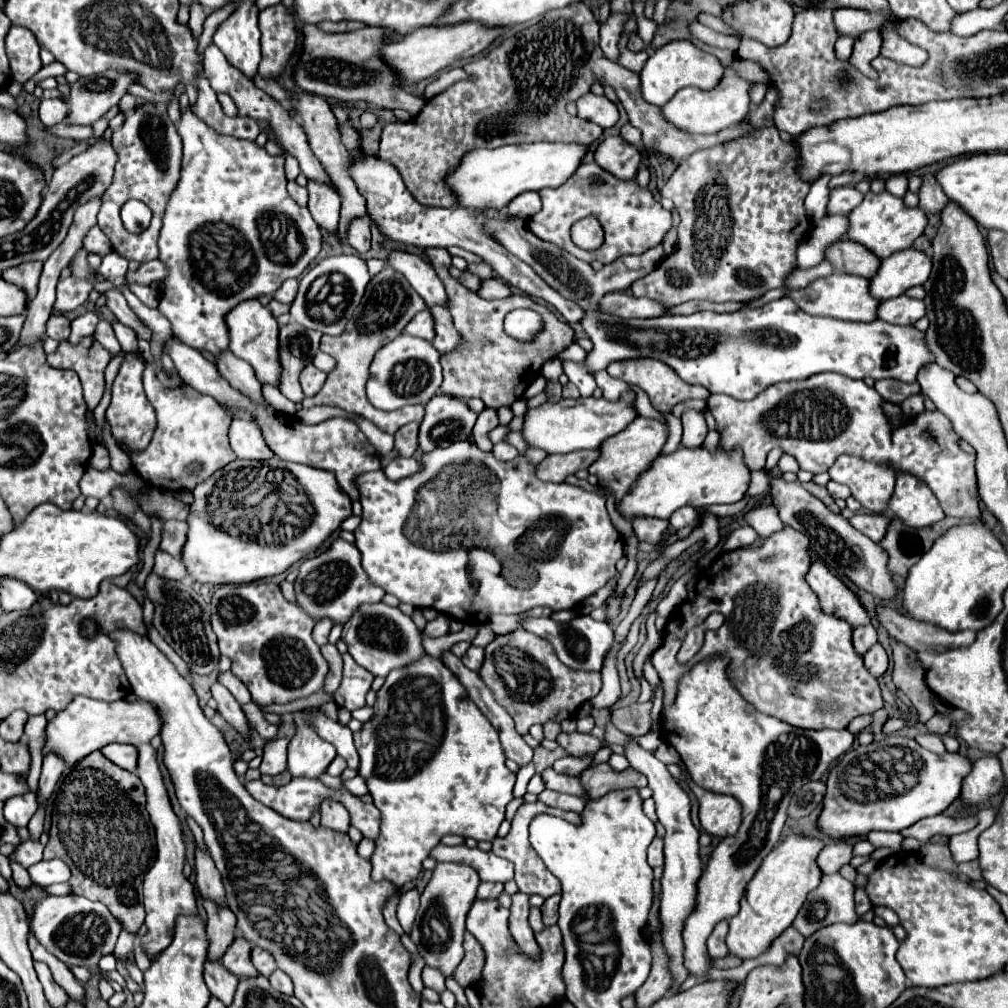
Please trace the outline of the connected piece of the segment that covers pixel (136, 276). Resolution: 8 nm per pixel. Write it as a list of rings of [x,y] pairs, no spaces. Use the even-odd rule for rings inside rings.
[[[154,259],[150,263],[140,265],[138,271],[128,273],[126,275],[126,283],[136,281],[136,283],[142,283],[142,285],[150,285],[152,281],[162,281],[166,277],[168,277],[168,267],[160,259]]]

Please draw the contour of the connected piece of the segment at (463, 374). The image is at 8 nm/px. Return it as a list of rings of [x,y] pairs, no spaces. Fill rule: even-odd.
[[[436,247],[424,249],[424,255],[432,263],[438,277],[442,279],[450,299],[448,311],[454,317],[454,327],[462,331],[462,351],[456,351],[454,355],[442,355],[440,359],[444,369],[444,383],[440,391],[458,395],[462,399],[480,397],[486,403],[486,407],[492,407],[492,409],[500,409],[504,405],[510,407],[516,399],[524,395],[528,385],[540,375],[542,365],[572,343],[574,339],[572,327],[566,321],[558,319],[546,305],[532,301],[524,293],[512,293],[510,297],[496,299],[496,301],[480,299],[474,291],[466,289],[454,277],[450,277],[448,267],[452,257],[446,249],[436,249]],[[512,309],[532,309],[540,313],[544,327],[534,335],[532,341],[520,341],[506,335],[504,317]]]

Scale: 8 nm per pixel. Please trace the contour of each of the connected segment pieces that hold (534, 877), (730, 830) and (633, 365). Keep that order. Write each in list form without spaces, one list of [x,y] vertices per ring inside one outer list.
[[[536,801],[536,803],[524,803],[524,805],[518,809],[518,813],[514,815],[512,827],[510,827],[508,835],[506,835],[506,837],[496,837],[496,839],[492,841],[492,845],[494,845],[492,851],[494,851],[498,857],[504,857],[504,859],[508,859],[508,861],[514,863],[514,873],[516,873],[516,875],[514,875],[514,881],[518,883],[518,889],[520,889],[522,893],[528,893],[528,895],[542,895],[544,899],[548,899],[548,897],[560,893],[562,887],[560,887],[558,879],[546,869],[544,861],[538,857],[538,853],[532,849],[532,845],[530,845],[530,841],[528,841],[528,825],[530,825],[530,821],[532,821],[536,815],[540,815],[540,813],[556,815],[556,817],[560,817],[560,819],[570,821],[572,825],[580,825],[580,823],[582,823],[582,819],[580,819],[578,813],[554,809],[554,807],[548,807],[548,805],[540,803],[540,801]]]
[[[691,779],[688,785],[700,801],[700,823],[702,829],[714,837],[730,837],[736,835],[742,823],[742,807],[734,797],[718,795],[712,791],[704,791],[696,787]]]
[[[624,359],[624,361],[614,361],[608,365],[606,369],[612,377],[618,377],[630,385],[636,385],[640,387],[642,391],[648,393],[650,397],[650,403],[656,411],[664,411],[664,413],[670,413],[670,409],[676,405],[676,403],[682,403],[682,401],[688,401],[688,399],[708,399],[710,397],[710,391],[702,385],[690,385],[690,383],[684,383],[676,371],[672,367],[668,367],[666,363],[662,361],[656,361],[656,359]]]

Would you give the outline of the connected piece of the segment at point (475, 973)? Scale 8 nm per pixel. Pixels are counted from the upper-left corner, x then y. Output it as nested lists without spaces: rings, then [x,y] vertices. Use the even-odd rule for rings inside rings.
[[[466,933],[464,935],[464,959],[462,963],[458,965],[458,971],[454,973],[454,979],[462,985],[462,987],[468,987],[468,985],[476,985],[482,977],[482,967],[484,967],[484,951],[482,947],[478,947],[478,941]]]

